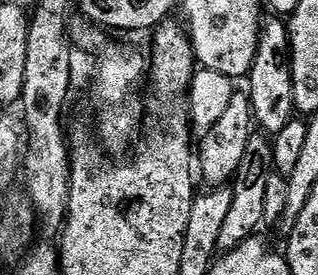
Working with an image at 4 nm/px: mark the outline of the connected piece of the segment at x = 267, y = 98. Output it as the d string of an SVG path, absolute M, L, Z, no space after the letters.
M273 17L261 28L255 61L247 76L247 94L253 107L253 122L266 136L274 137L295 119L293 78L289 68L289 28L280 18Z

